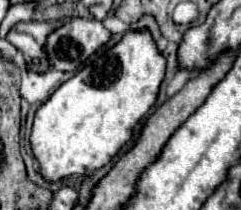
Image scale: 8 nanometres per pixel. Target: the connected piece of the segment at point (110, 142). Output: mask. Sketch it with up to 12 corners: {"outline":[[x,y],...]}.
{"outline":[[128,31],[36,111],[48,183],[110,163],[166,59]]}

